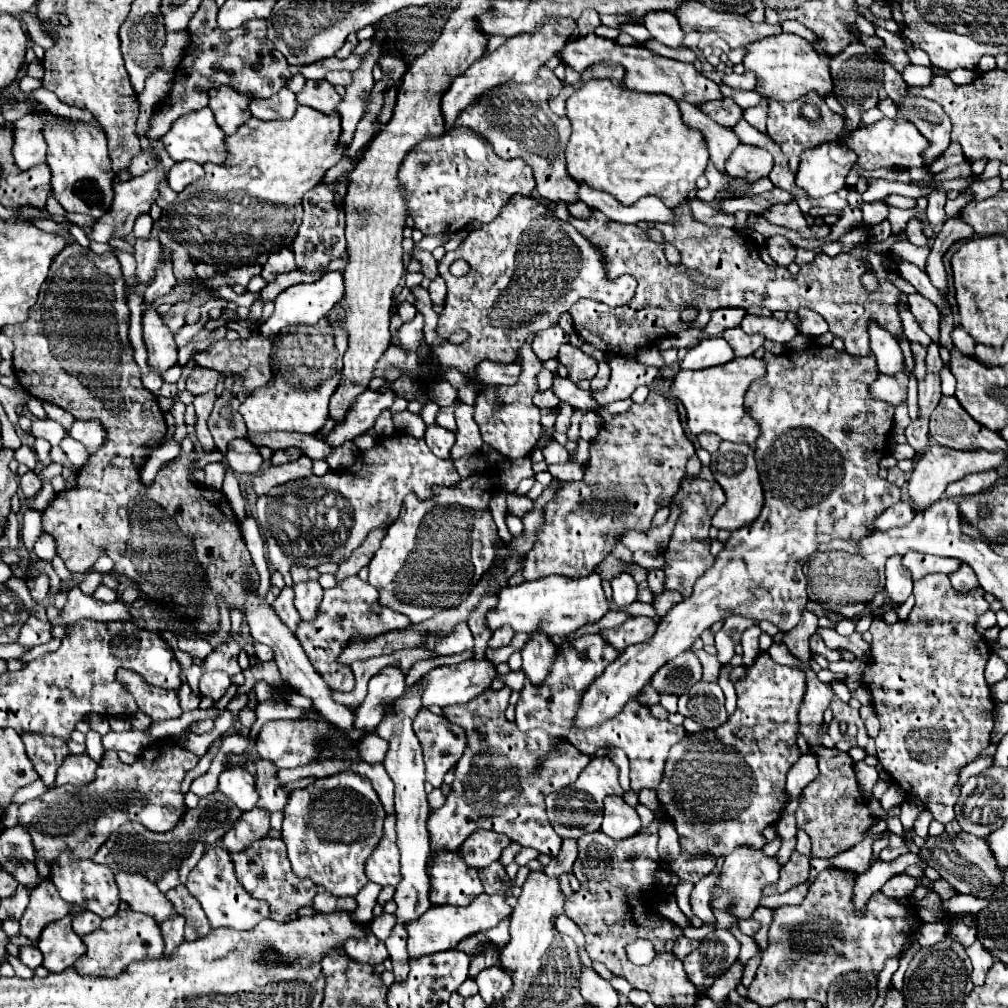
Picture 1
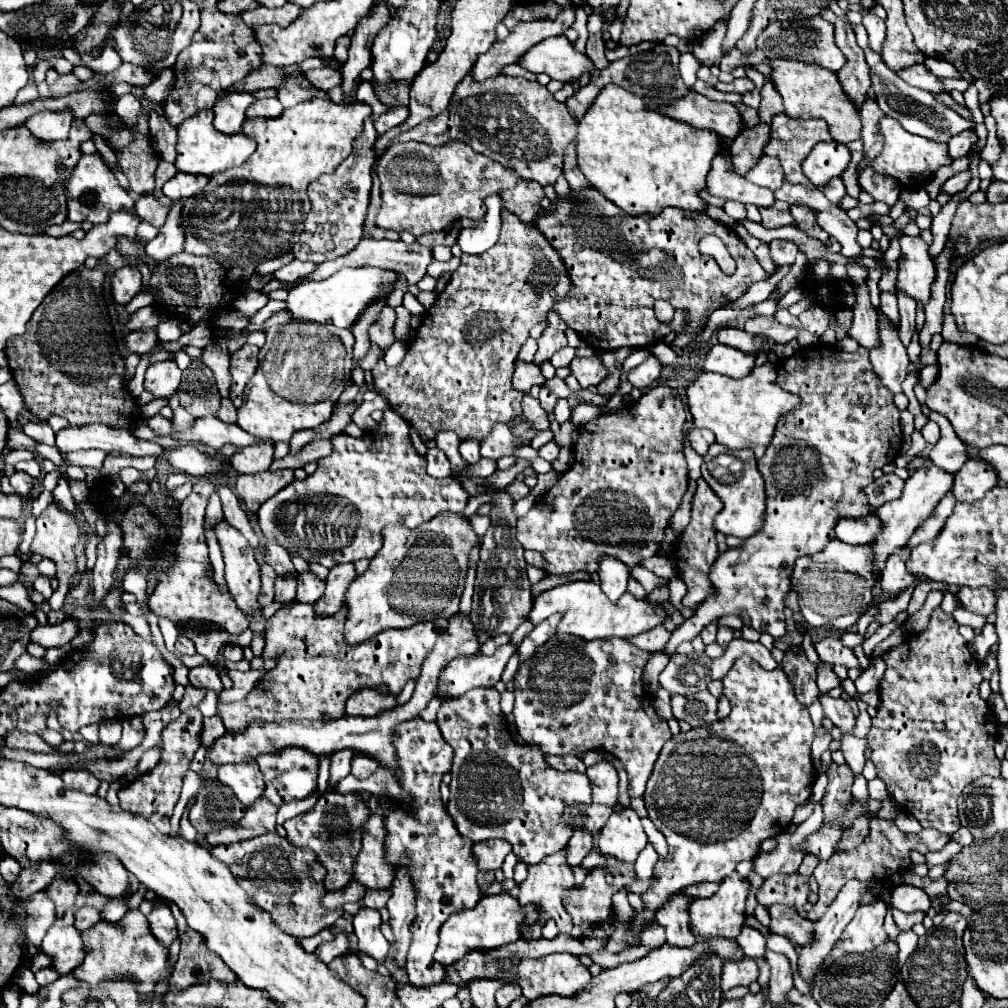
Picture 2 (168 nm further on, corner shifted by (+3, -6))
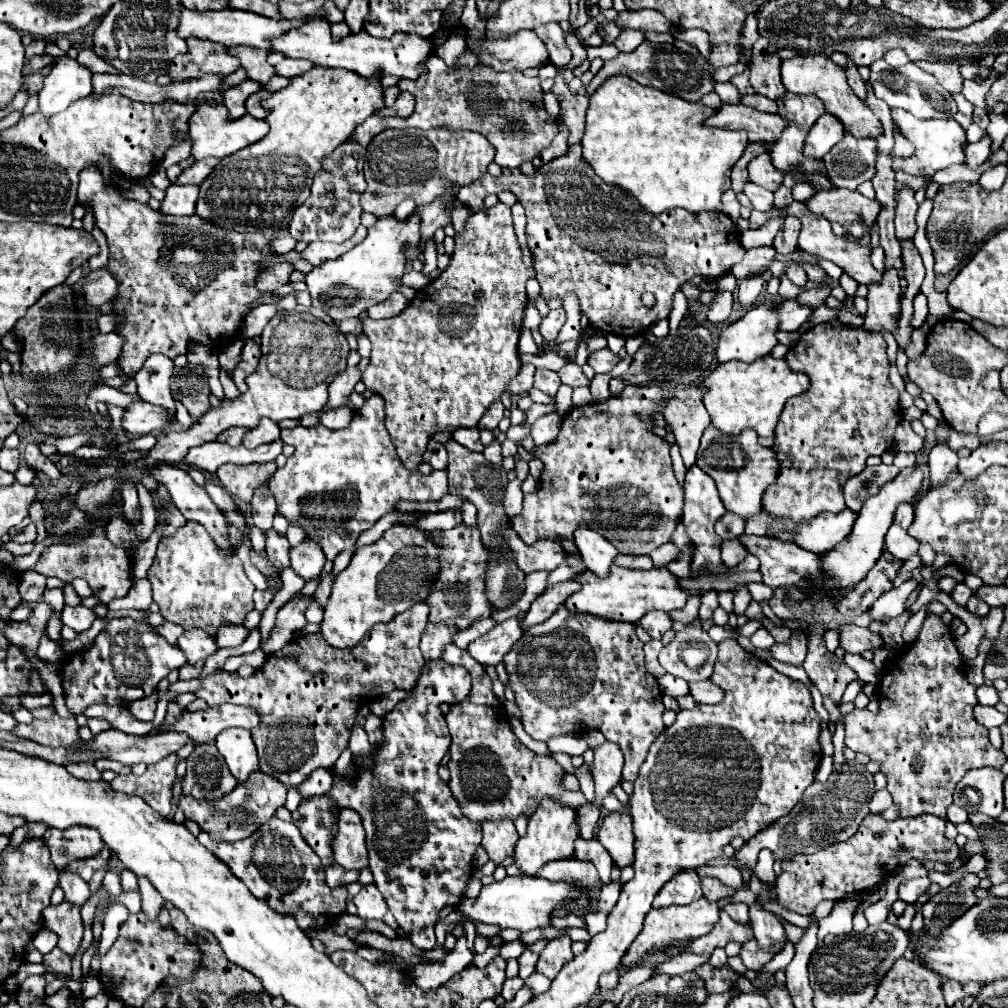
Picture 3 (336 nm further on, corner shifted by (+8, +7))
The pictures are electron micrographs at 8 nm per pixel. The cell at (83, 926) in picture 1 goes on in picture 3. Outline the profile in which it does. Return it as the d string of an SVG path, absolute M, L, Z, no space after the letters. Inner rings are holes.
M60 872L60 886L66 894L66 900L82 906L88 898L90 898L90 886L78 876L78 874L70 874L70 872Z

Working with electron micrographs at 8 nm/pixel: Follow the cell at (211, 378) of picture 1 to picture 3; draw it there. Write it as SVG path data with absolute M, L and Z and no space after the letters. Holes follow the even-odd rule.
M188 364L184 368L176 368L172 376L172 396L186 406L192 418L200 418L210 408L210 388L204 366Z

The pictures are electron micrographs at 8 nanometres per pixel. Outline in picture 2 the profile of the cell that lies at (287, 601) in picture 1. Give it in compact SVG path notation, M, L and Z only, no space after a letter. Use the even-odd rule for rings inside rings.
M295 577L275 579L275 603L289 603L295 599Z

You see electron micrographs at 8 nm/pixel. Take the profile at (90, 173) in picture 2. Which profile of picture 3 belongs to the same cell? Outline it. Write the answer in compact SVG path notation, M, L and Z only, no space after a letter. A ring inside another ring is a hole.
M86 166L84 170L80 170L78 204L90 206L96 218L96 226L108 238L108 270L120 282L118 296L114 298L114 310L126 316L116 326L116 332L126 338L120 354L120 364L126 376L134 376L150 354L164 354L168 358L186 354L186 346L190 340L210 346L222 346L230 336L236 334L252 302L278 302L278 298L274 298L274 292L258 292L254 286L254 280L262 270L262 262L270 254L274 254L270 250L270 242L274 240L274 236L266 236L264 232L240 234L234 230L224 230L216 224L200 220L196 214L186 218L162 216L160 212L148 208L142 202L124 198L118 186L104 184L104 174L98 166Z

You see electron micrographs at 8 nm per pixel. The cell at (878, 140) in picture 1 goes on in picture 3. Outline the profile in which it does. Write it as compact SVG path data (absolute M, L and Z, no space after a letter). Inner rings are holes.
M892 108L892 120L894 120L896 128L900 130L900 134L916 148L914 156L892 160L894 172L902 170L912 176L922 176L922 178L930 180L936 170L942 170L952 164L960 164L964 160L962 142L966 140L966 132L958 122L954 122L954 120L918 120L918 118L910 116L910 112L904 112L902 108Z

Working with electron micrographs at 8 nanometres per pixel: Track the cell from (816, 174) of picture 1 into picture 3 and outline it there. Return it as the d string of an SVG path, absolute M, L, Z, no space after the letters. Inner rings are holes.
M828 112L822 114L814 126L810 128L804 144L804 156L808 158L822 158L826 152L830 152L832 146L836 146L844 136L844 128L836 116L830 116Z

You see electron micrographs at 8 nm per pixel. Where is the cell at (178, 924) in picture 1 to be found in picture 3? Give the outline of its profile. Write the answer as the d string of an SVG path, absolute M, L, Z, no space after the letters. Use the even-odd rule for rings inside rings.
M138 880L138 884L140 884L140 894L142 894L142 912L146 914L146 918L156 920L164 906L164 900L160 892L150 884L150 880Z

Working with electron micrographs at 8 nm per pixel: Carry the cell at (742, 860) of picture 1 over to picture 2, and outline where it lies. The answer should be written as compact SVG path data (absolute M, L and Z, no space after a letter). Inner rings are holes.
M733 873L731 877L721 881L719 891L709 897L709 899L695 899L689 905L689 915L691 915L691 933L697 937L727 937L735 939L745 925L745 899L749 893L749 883L739 875Z

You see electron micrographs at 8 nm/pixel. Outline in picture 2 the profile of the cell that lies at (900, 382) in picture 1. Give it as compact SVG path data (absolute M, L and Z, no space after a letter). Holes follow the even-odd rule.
M879 315L879 347L869 351L869 359L881 383L891 393L901 393L901 383L907 377L907 347L899 339L897 325L891 325L885 315Z

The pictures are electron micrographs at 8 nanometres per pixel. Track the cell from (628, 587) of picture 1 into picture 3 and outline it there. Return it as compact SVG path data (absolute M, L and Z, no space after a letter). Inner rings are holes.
M578 528L578 532L574 532L574 544L592 574L598 578L610 576L610 566L614 564L618 550L602 534L594 532L592 528Z

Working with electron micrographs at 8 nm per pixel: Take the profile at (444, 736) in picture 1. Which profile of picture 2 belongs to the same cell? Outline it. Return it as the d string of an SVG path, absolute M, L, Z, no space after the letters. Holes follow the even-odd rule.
M413 717L395 729L395 755L399 757L401 777L399 787L411 797L411 801L393 803L395 811L385 817L387 837L385 855L387 865L407 869L411 883L415 885L415 921L411 923L411 949L407 953L405 971L409 981L417 987L441 983L445 979L445 967L433 959L435 945L439 941L439 927L451 913L473 909L479 899L477 865L471 857L473 841L467 841L457 829L451 817L445 813L445 805L439 795L441 777L451 769L453 749L443 741L435 723L425 723L421 717Z

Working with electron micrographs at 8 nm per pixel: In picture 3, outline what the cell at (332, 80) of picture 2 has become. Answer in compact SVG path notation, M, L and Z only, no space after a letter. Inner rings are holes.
M286 58L280 64L276 64L276 72L280 76L300 76L308 70L312 70L316 64L310 60L294 60L294 58Z

